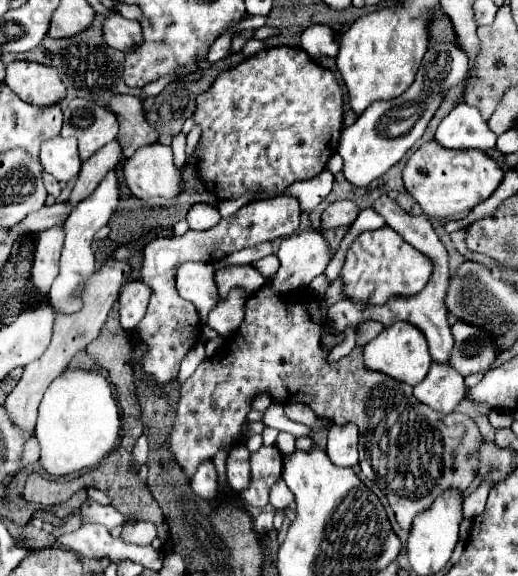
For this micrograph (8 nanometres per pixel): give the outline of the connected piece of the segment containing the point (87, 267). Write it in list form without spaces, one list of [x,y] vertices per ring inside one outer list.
[[[109,171],[105,179],[97,185],[91,197],[83,199],[71,215],[65,219],[63,229],[65,229],[65,241],[63,241],[63,251],[61,251],[61,271],[57,279],[51,285],[49,293],[49,303],[55,313],[73,313],[81,309],[81,293],[85,283],[89,281],[89,275],[93,275],[95,267],[95,255],[91,249],[91,241],[95,231],[99,231],[103,225],[107,225],[109,217],[113,215],[115,207],[119,203],[119,189],[117,189],[117,175],[115,171]]]

